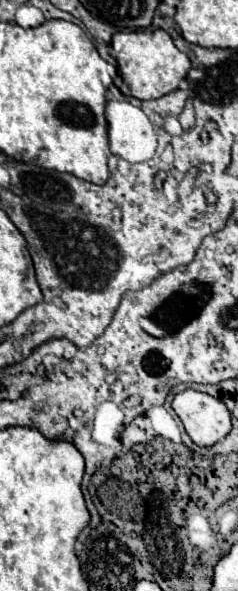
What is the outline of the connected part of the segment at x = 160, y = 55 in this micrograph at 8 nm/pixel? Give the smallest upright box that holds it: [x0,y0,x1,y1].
[112,30,192,100]

